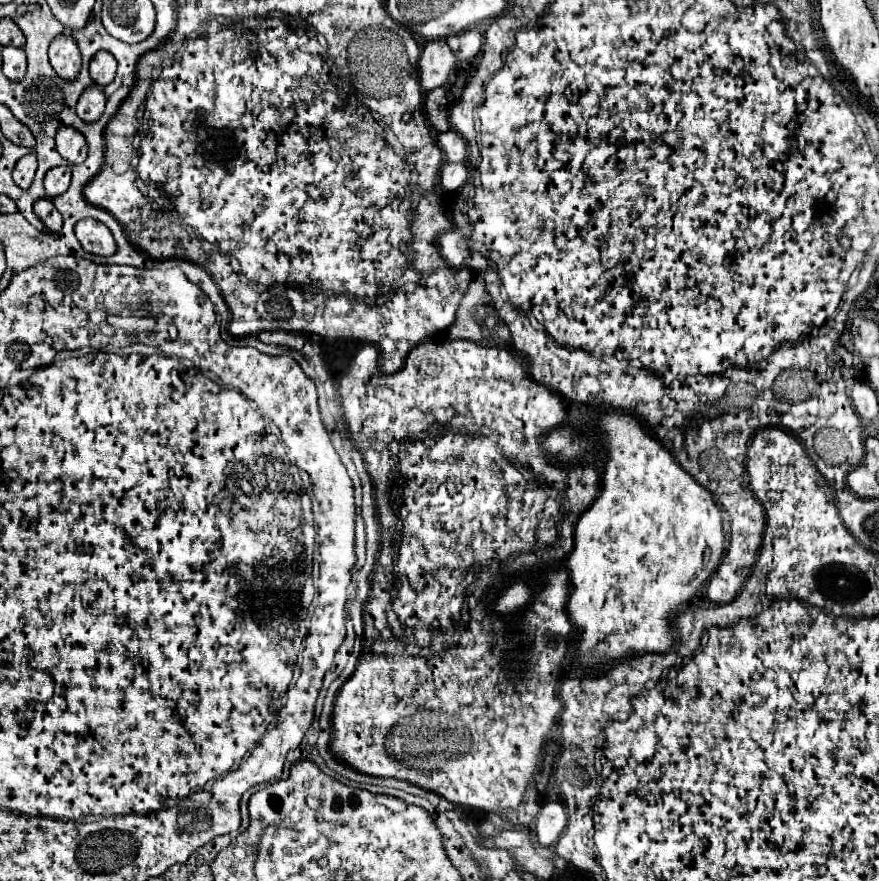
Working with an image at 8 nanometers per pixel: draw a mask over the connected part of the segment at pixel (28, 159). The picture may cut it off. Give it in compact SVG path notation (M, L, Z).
M30 153L16 163L12 177L20 189L30 189L30 185L34 183L34 173L36 173L36 155Z

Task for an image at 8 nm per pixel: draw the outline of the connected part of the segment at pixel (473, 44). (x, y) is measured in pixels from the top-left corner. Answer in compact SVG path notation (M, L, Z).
M472 29L472 31L466 31L466 35L456 35L456 37L446 39L446 45L452 49L458 61L468 61L478 55L482 47L482 35L480 31Z

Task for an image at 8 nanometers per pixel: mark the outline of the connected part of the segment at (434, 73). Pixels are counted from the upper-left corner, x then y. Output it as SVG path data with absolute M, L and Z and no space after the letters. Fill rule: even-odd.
M430 41L426 43L420 61L418 61L418 73L420 73L420 85L424 91L432 91L440 87L446 77L450 75L456 59L450 55L450 49L444 45L444 41Z

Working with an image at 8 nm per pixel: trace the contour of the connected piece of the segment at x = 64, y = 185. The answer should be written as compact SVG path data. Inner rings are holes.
M54 167L46 173L44 177L44 187L46 187L46 197L58 197L62 195L70 185L70 167Z

